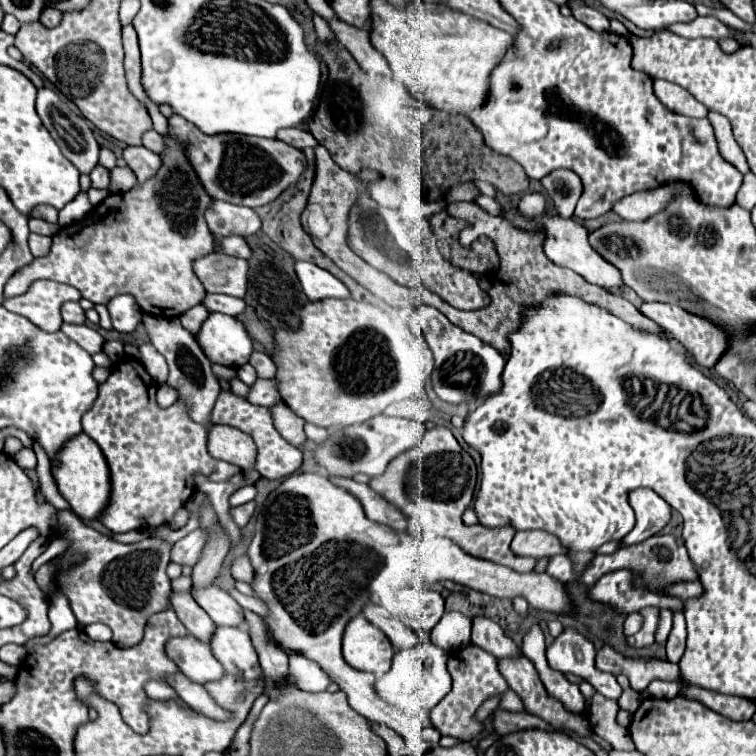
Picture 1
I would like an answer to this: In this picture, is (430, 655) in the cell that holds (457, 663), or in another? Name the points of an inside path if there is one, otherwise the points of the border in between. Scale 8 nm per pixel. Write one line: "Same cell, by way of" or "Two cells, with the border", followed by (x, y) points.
Two cells, with the border (430, 712), (453, 688), (452, 677), (447, 669), (449, 653)

